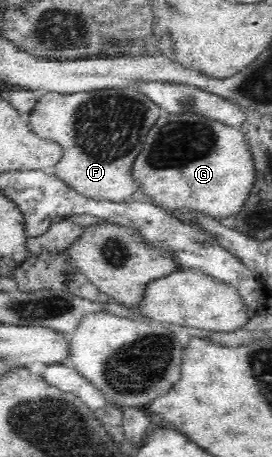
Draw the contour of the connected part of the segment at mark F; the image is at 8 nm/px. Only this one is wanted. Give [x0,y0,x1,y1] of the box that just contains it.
[26,88,164,202]

